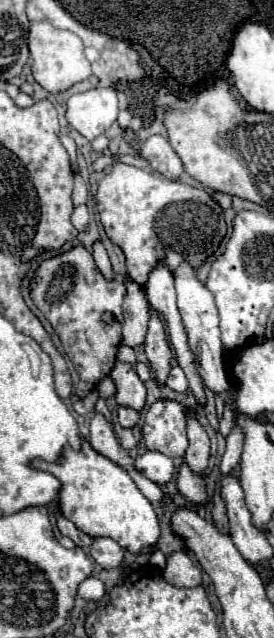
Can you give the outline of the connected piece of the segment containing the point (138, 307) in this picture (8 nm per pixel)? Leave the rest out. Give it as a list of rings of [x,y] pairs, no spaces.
[[[118,273],[116,281],[126,285],[122,343],[128,347],[138,347],[144,343],[146,329],[148,329],[148,317],[150,317],[150,305],[146,301],[146,291],[142,285],[132,281],[128,275]]]

